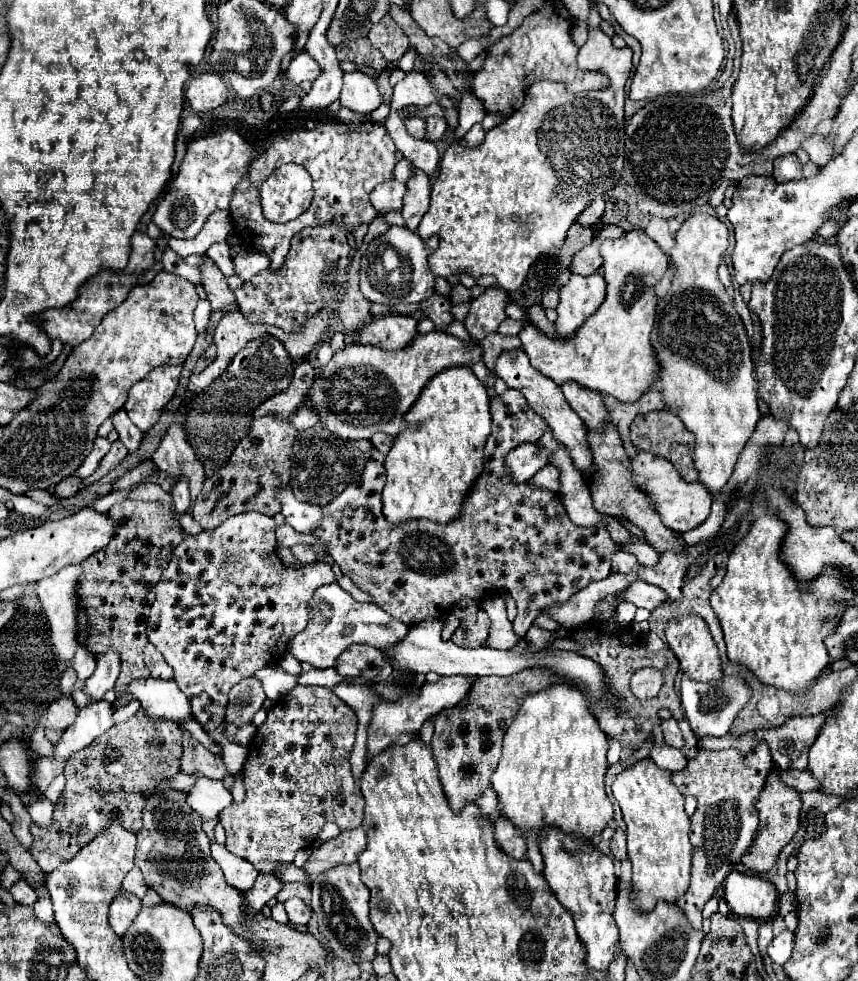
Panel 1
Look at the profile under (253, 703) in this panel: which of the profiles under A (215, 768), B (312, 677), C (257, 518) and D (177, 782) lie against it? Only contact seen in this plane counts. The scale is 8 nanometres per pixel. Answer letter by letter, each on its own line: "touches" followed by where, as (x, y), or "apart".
A: apart
B: apart
C: touches (228, 696)
D: apart

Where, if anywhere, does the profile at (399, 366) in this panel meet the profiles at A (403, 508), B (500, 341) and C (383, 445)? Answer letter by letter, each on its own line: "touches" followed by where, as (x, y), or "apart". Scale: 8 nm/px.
A: touches (422, 388)
B: touches (479, 348)
C: touches (381, 432)

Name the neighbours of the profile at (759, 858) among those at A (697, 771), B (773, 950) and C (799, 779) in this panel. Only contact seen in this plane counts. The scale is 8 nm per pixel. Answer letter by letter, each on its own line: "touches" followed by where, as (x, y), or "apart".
A: touches (757, 815)
B: apart
C: touches (787, 782)

